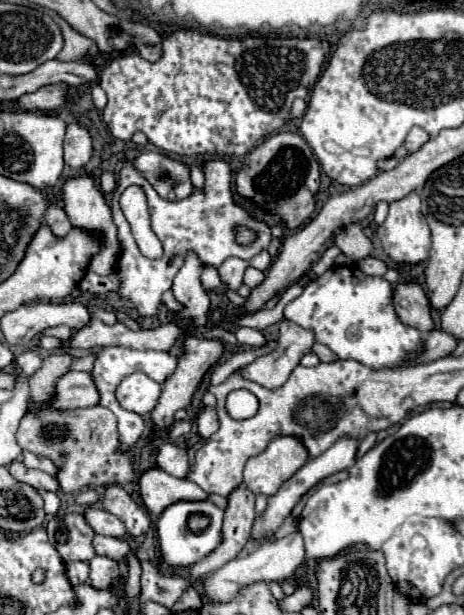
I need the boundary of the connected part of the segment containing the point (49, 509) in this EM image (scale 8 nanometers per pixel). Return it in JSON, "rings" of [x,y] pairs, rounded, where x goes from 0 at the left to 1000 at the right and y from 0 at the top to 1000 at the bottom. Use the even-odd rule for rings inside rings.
{"rings":[[[88,797],[84,803],[88,803],[93,813],[97,813],[97,833],[101,833],[101,836],[123,836],[123,829],[127,829],[127,823],[131,823],[127,807],[123,807],[119,800],[97,800],[97,797]]]}

